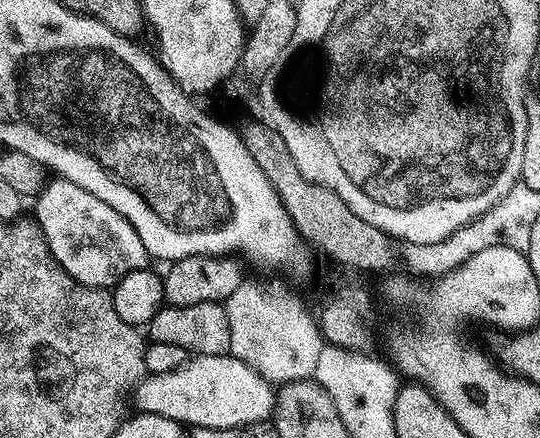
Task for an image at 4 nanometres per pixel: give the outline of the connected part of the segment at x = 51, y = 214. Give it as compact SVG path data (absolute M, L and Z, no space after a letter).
M61 178L43 184L38 192L34 204L34 216L38 219L37 231L46 241L46 248L50 257L54 259L59 268L62 268L76 282L93 288L113 289L114 285L124 278L124 274L132 274L132 270L140 270L151 263L151 256L144 250L144 242L140 242L140 234L108 202L100 202L96 194L76 186L76 182L68 182Z

